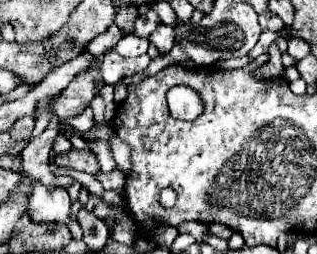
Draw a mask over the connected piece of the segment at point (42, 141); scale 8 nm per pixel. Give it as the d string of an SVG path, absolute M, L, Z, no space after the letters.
M53 118L45 132L37 138L31 138L27 148L21 152L23 154L23 178L27 180L41 180L47 186L62 186L65 188L73 184L73 178L70 176L53 176L47 162L51 158L53 150L53 140L61 134L61 120Z

